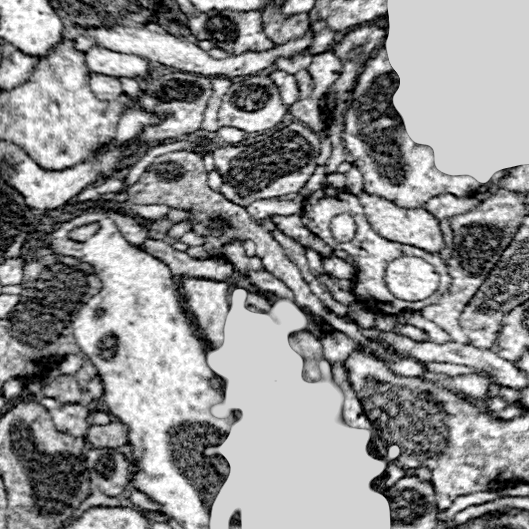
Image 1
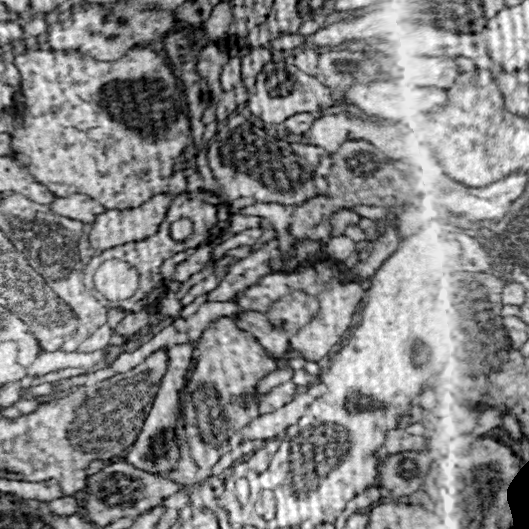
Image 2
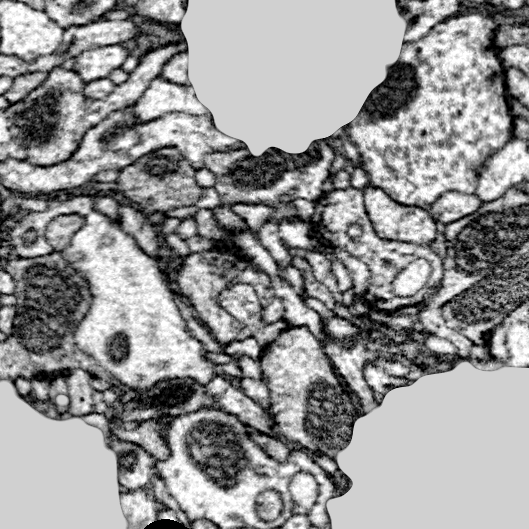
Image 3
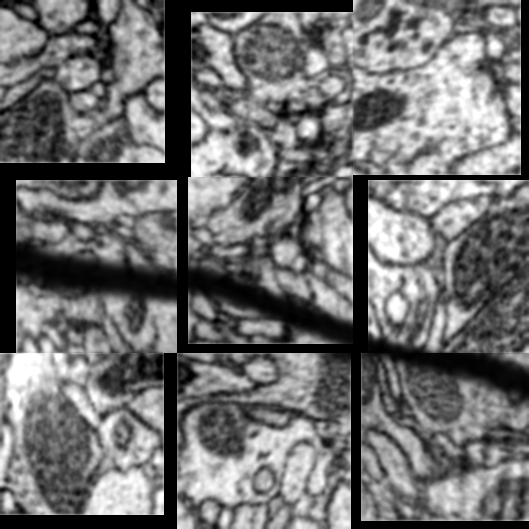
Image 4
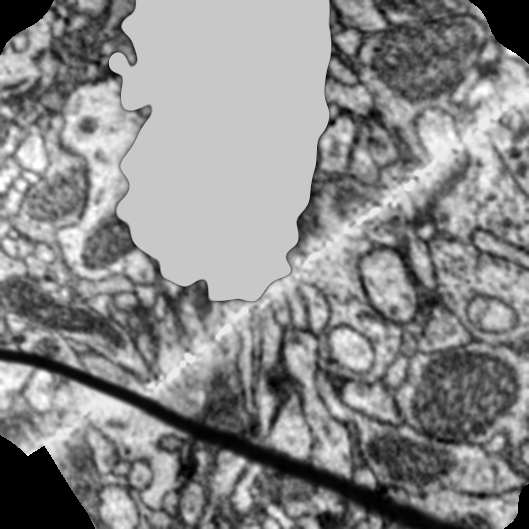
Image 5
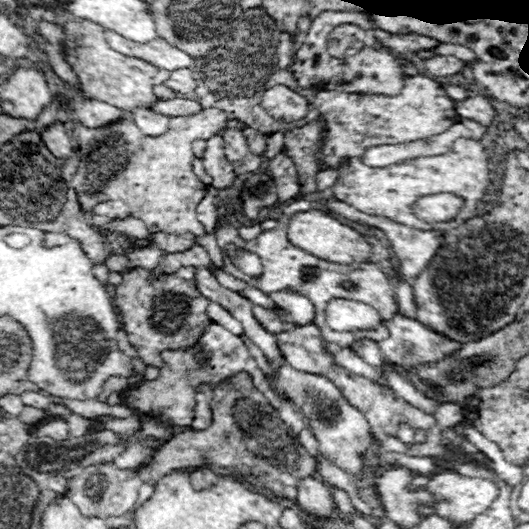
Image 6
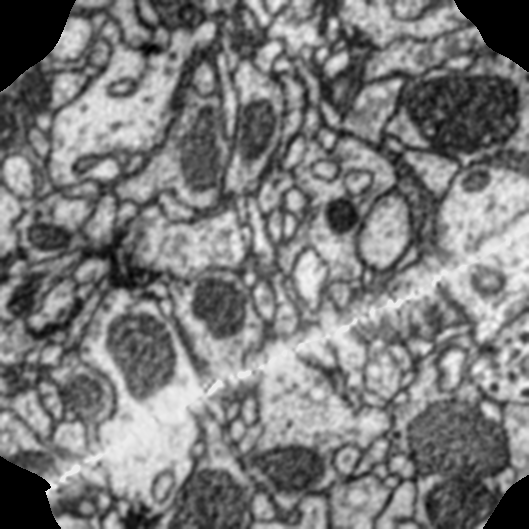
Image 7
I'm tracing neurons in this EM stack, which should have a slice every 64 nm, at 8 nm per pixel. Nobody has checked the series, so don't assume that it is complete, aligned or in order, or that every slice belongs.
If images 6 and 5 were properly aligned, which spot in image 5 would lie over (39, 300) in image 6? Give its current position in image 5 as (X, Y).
(110, 163)

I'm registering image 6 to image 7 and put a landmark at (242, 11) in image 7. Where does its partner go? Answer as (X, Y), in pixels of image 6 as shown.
(402, 511)

